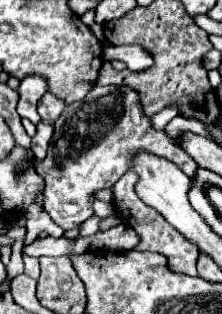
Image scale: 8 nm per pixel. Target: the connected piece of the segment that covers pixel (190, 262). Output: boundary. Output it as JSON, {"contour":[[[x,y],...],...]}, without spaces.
{"contour":[[[124,173],[114,185],[112,185],[112,203],[116,213],[122,217],[122,221],[130,227],[134,227],[140,235],[140,243],[136,249],[140,251],[152,251],[152,253],[162,253],[168,257],[170,267],[174,267],[174,271],[186,273],[188,276],[198,276],[196,267],[196,259],[198,259],[198,247],[190,243],[186,237],[182,237],[182,233],[178,233],[174,227],[170,227],[170,223],[166,219],[162,219],[162,215],[158,215],[158,211],[154,211],[152,207],[146,207],[146,203],[142,203],[134,191],[134,175]]]}

